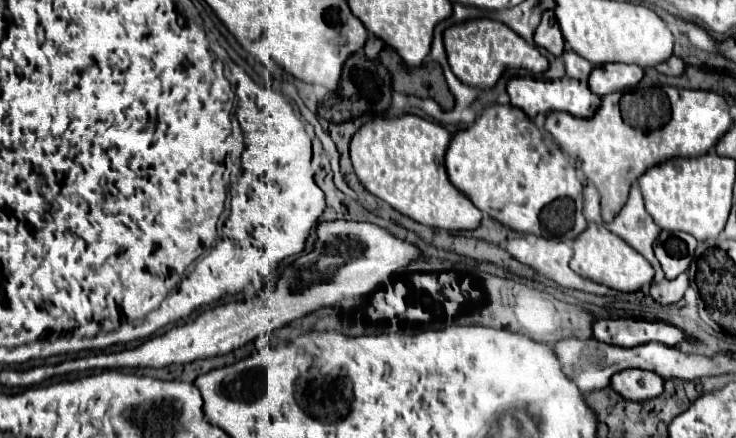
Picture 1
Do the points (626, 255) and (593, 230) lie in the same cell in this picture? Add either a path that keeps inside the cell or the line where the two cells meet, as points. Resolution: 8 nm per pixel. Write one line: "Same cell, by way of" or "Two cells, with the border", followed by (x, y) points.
Same cell, by way of (626, 252), (613, 249)

